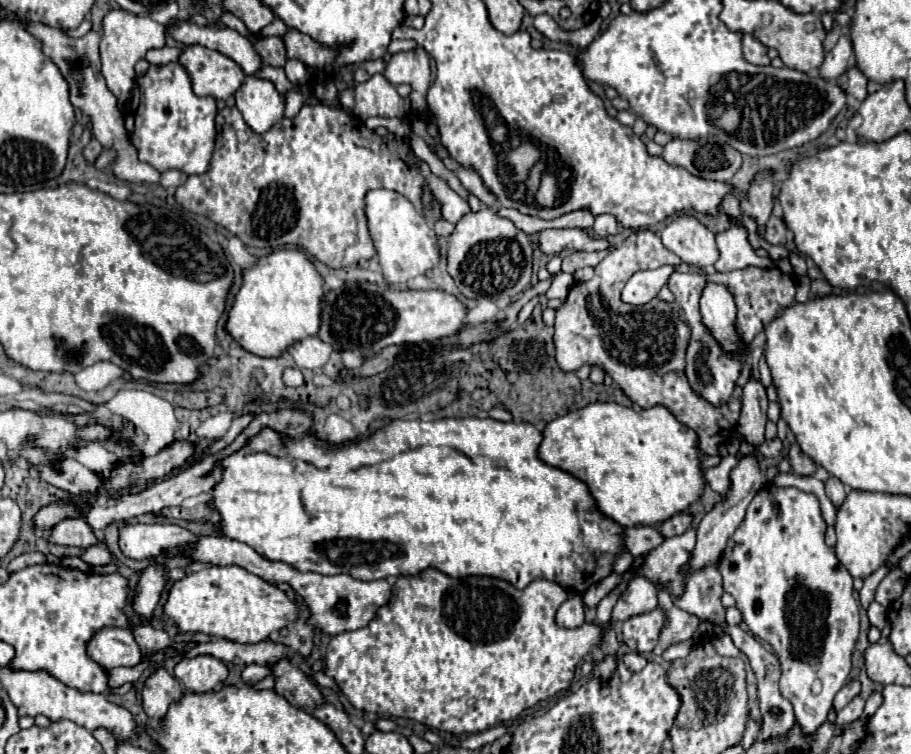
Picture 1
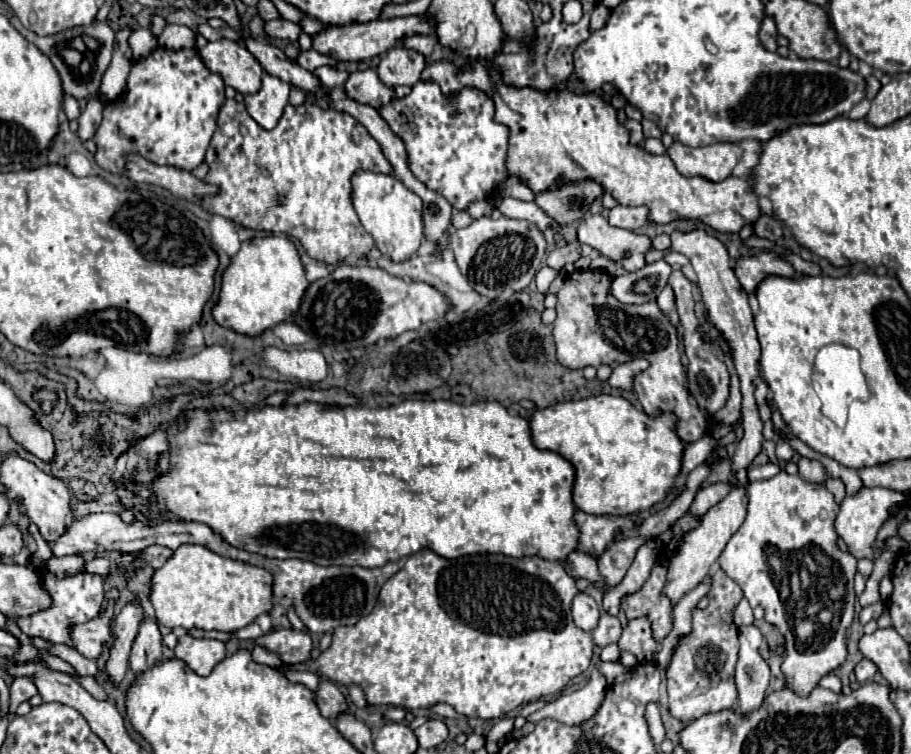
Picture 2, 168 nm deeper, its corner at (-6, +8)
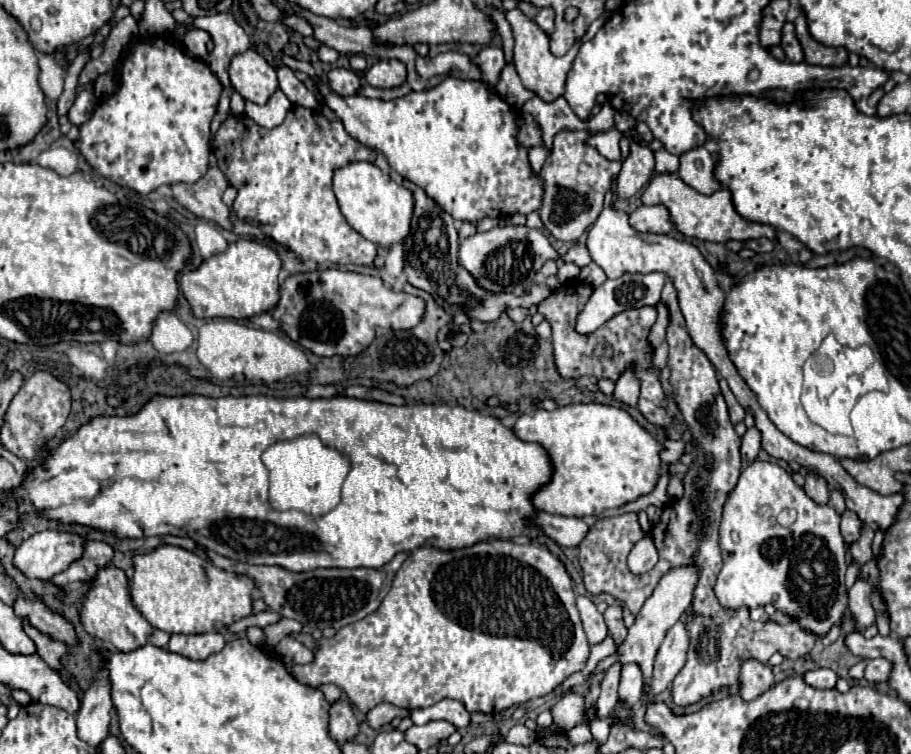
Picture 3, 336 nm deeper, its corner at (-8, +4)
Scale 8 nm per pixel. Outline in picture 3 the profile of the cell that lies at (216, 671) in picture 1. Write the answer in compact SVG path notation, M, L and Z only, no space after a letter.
M206 632L206 634L192 634L192 636L174 634L170 636L168 650L192 660L204 660L210 654L220 652L224 644L226 644L226 638L220 632Z

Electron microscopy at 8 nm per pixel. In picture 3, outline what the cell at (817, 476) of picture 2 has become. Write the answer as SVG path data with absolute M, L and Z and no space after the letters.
M810 472L806 476L806 484L804 484L804 492L808 494L808 498L812 498L816 504L828 504L828 498L830 498L830 490L828 490L828 484L822 476Z

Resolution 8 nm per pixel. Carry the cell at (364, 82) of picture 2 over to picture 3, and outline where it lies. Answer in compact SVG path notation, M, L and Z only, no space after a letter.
M334 68L328 72L326 76L326 84L332 92L336 92L338 96L352 96L358 92L360 88L360 78L346 68Z

